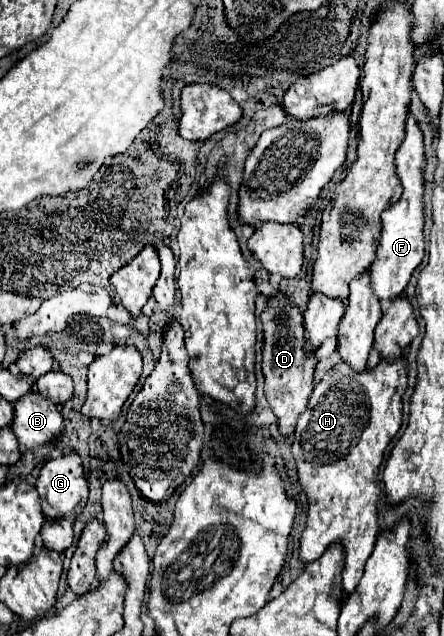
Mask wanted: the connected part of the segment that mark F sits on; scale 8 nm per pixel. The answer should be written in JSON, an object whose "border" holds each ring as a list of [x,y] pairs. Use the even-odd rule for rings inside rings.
{"border":[[[407,116],[405,140],[401,148],[397,150],[395,160],[397,160],[397,176],[401,178],[401,184],[403,184],[403,196],[395,206],[389,206],[381,214],[381,220],[383,220],[381,244],[377,248],[377,258],[369,268],[371,288],[379,300],[393,300],[401,296],[413,270],[421,264],[423,254],[425,254],[423,252],[425,250],[425,242],[423,242],[423,190],[425,186],[423,186],[423,176],[421,176],[425,158],[423,158],[423,136],[413,116]]]}

